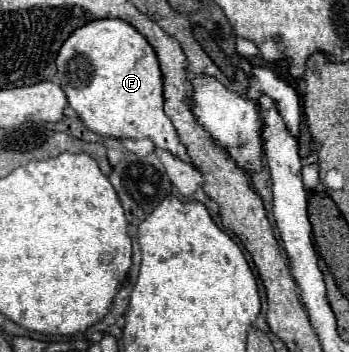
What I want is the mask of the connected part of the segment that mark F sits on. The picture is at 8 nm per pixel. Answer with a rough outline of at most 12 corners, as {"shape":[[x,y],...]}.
{"shape":[[91,20],[59,48],[57,80],[87,130],[151,138],[191,162],[163,112],[155,50]]}

